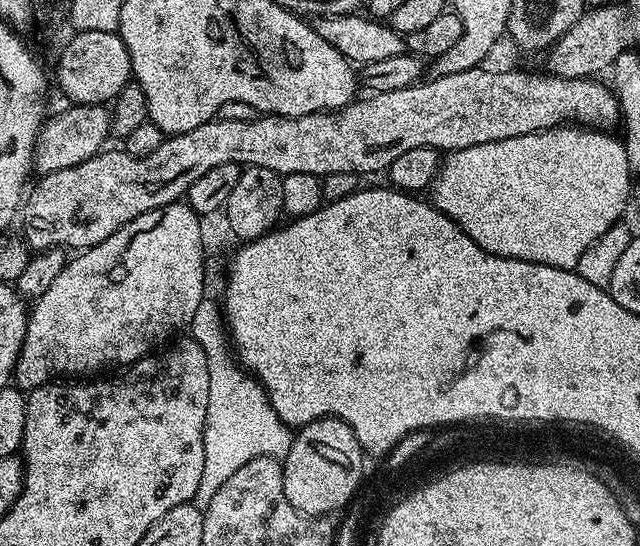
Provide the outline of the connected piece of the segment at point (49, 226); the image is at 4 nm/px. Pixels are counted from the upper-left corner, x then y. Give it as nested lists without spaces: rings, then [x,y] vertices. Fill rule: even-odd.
[[[485,66],[473,67],[464,73],[448,73],[448,77],[427,78],[425,81],[413,83],[408,89],[380,91],[371,94],[369,96],[371,99],[358,97],[355,98],[354,102],[349,103],[347,107],[342,107],[339,111],[317,111],[316,113],[308,113],[304,117],[284,117],[283,115],[250,117],[254,119],[222,119],[223,117],[215,117],[209,119],[204,125],[196,125],[196,129],[188,129],[188,133],[180,133],[179,135],[163,138],[159,148],[147,156],[132,156],[125,149],[119,149],[119,151],[103,149],[91,157],[91,159],[80,161],[80,165],[72,165],[72,169],[60,169],[56,173],[42,175],[39,178],[39,183],[36,184],[37,182],[35,182],[29,188],[28,194],[25,196],[20,208],[20,223],[22,219],[21,234],[24,236],[31,252],[34,253],[47,251],[53,247],[61,247],[63,249],[71,249],[70,247],[78,247],[74,249],[95,247],[96,245],[100,245],[100,241],[112,237],[112,233],[116,233],[124,225],[128,225],[128,221],[136,221],[136,217],[140,217],[140,213],[148,213],[152,209],[160,209],[169,203],[179,202],[185,196],[186,190],[192,185],[192,181],[196,181],[196,177],[204,177],[204,173],[208,173],[208,169],[216,169],[216,165],[237,163],[243,169],[247,167],[272,169],[276,174],[281,176],[291,175],[292,173],[312,173],[319,177],[327,177],[326,175],[370,175],[373,171],[385,172],[392,165],[392,161],[396,161],[396,157],[400,157],[400,153],[408,153],[408,149],[434,147],[440,153],[449,153],[451,151],[459,151],[460,149],[468,149],[472,145],[484,145],[488,141],[504,141],[508,137],[520,137],[528,133],[547,131],[553,127],[561,127],[563,125],[581,125],[591,129],[614,129],[614,126],[619,126],[620,112],[618,98],[607,84],[605,87],[604,84],[597,83],[599,81],[597,78],[561,79],[559,75],[549,73],[529,75],[526,71],[486,70]]]

